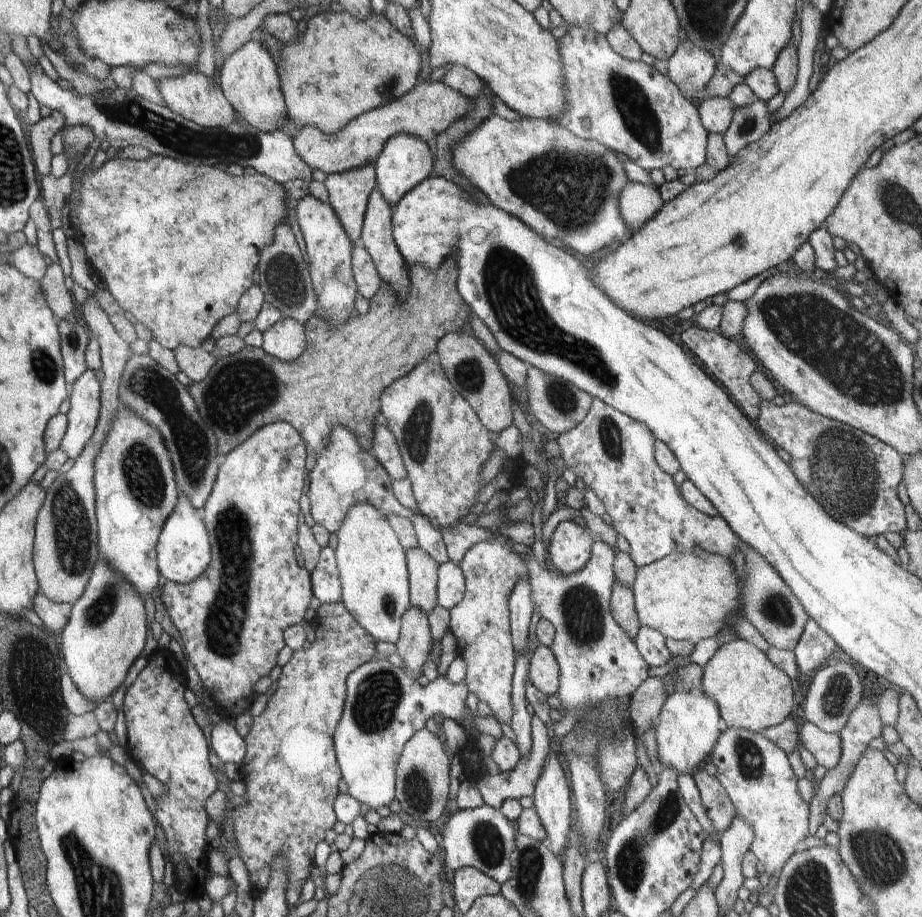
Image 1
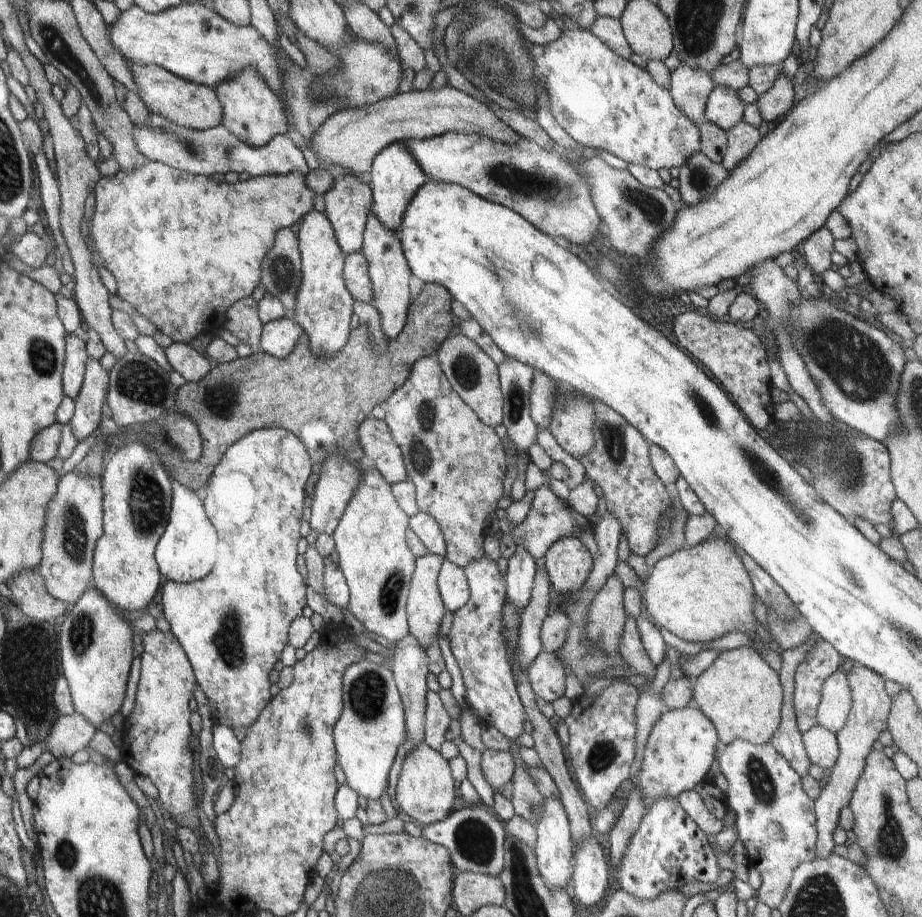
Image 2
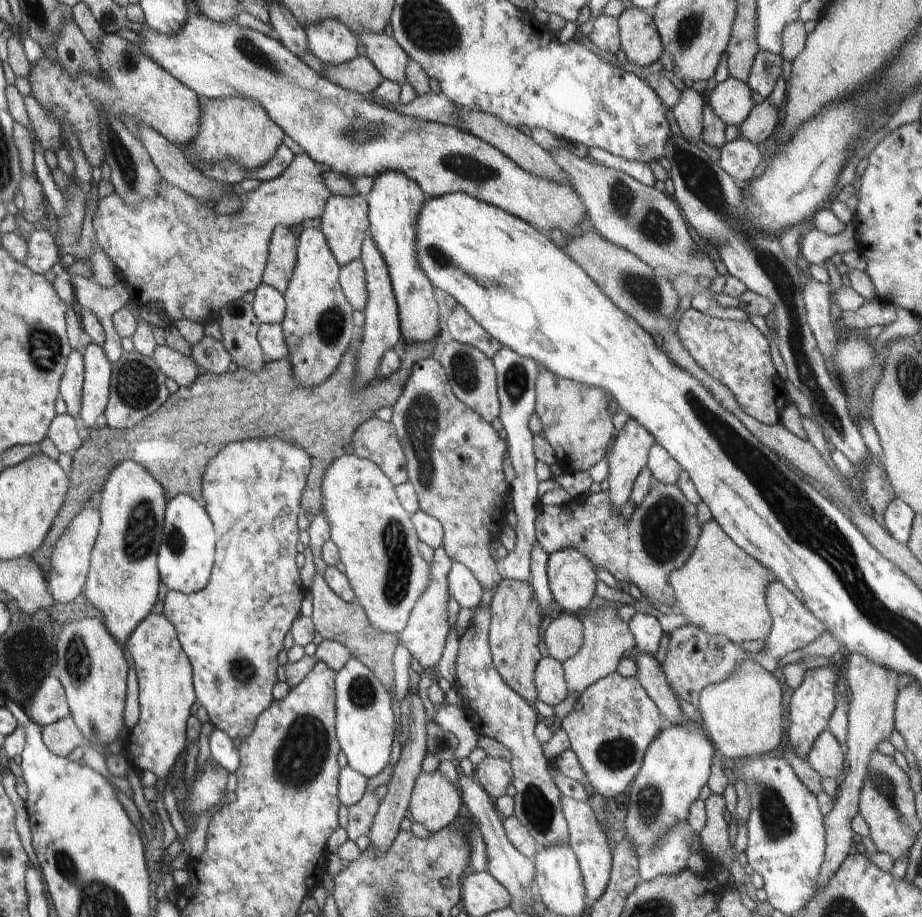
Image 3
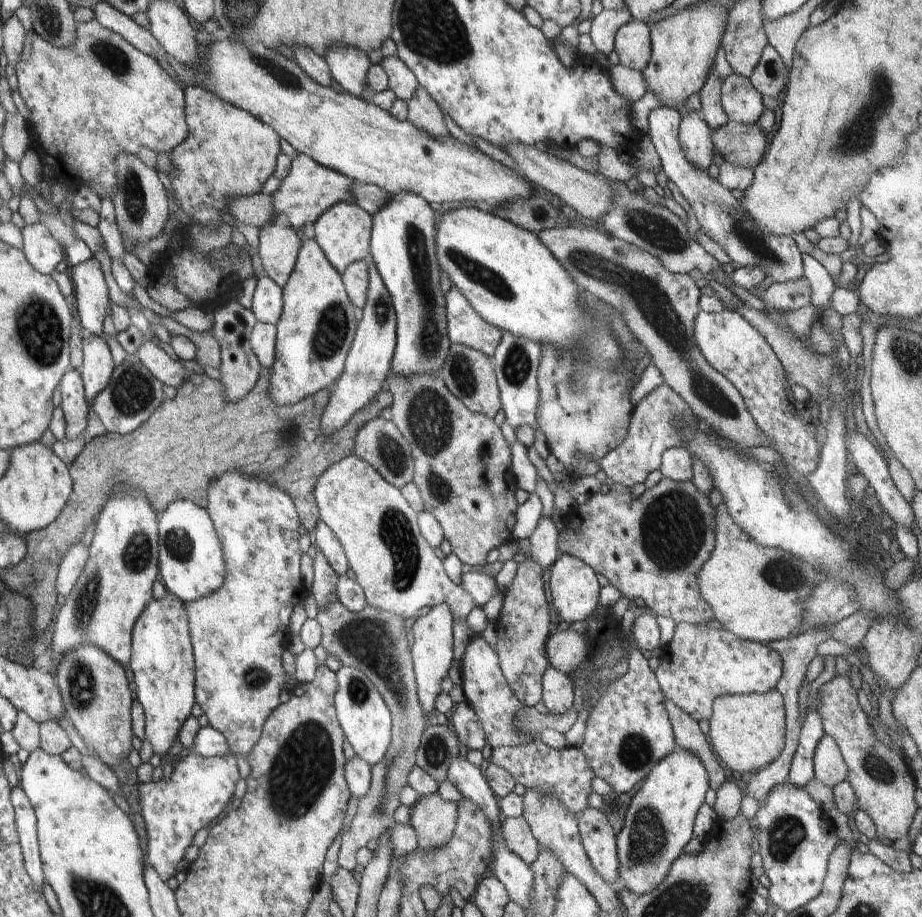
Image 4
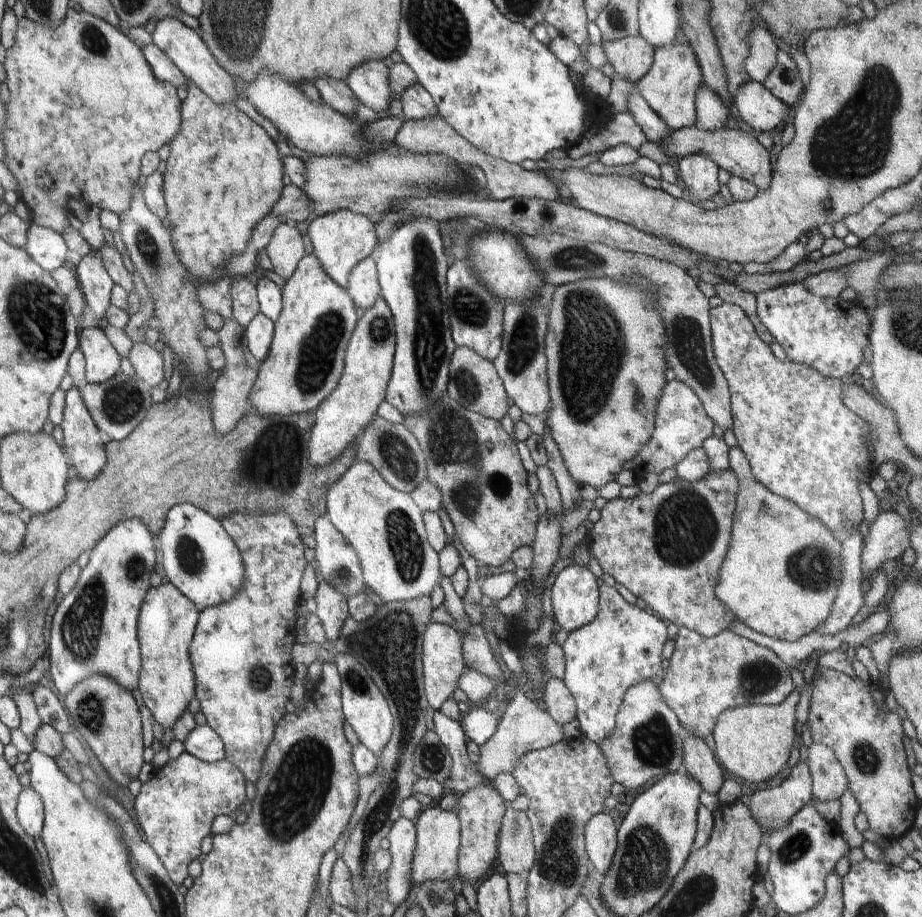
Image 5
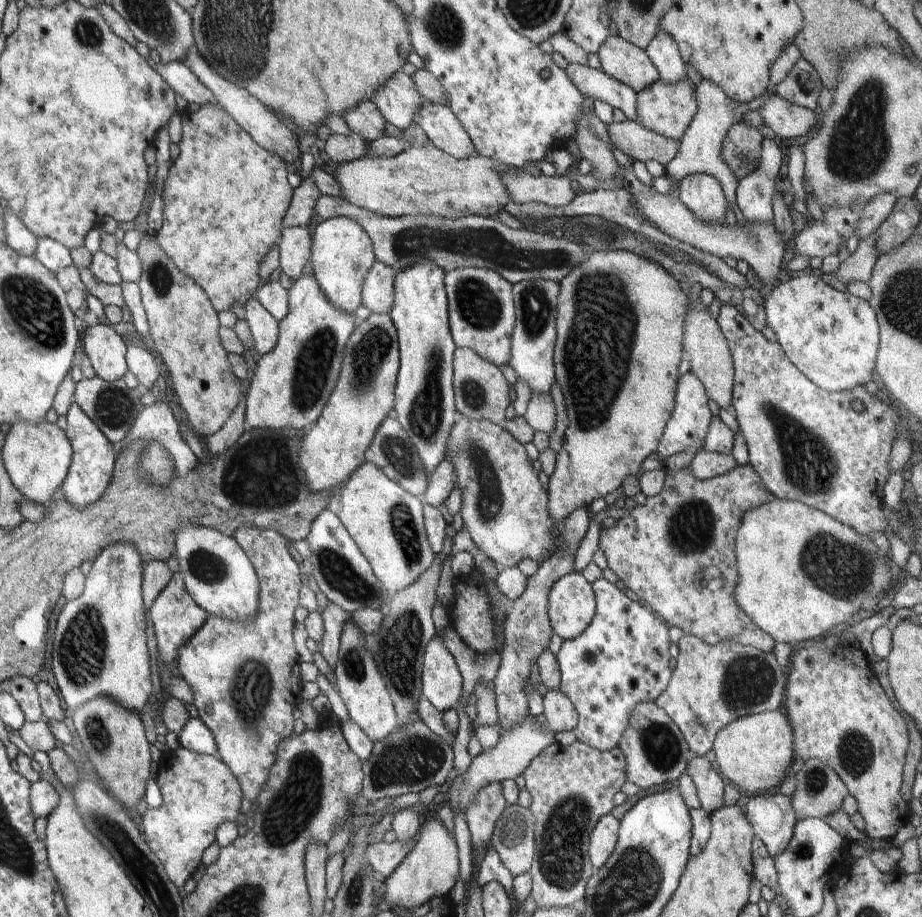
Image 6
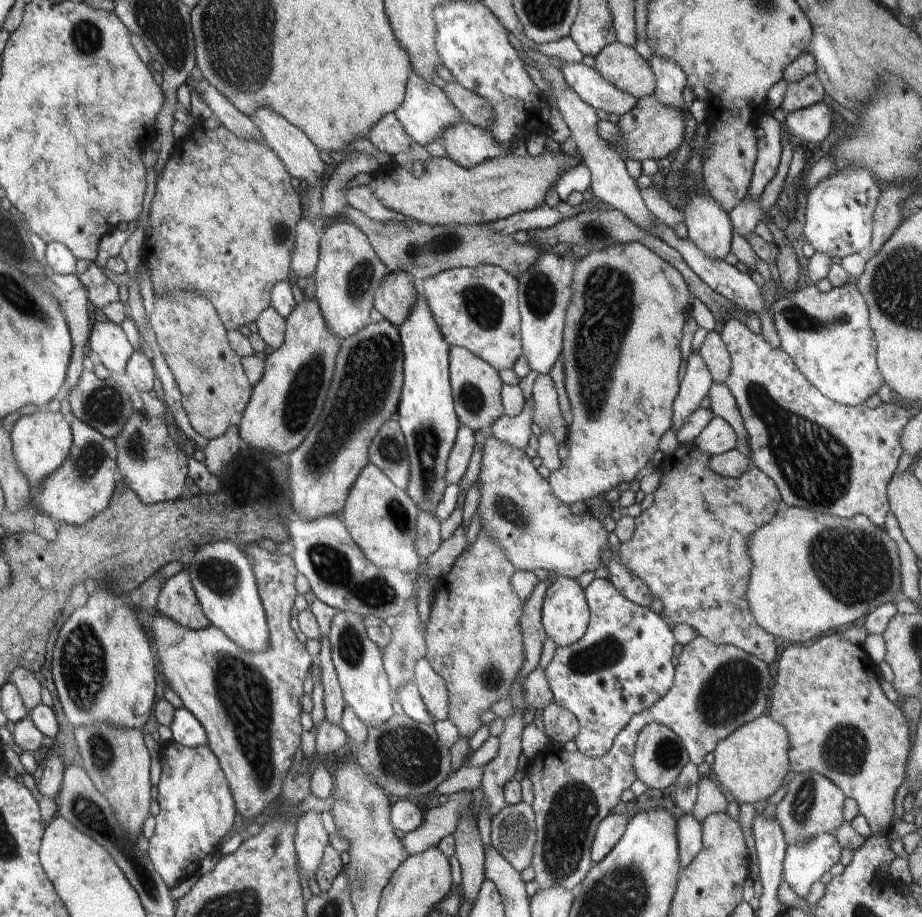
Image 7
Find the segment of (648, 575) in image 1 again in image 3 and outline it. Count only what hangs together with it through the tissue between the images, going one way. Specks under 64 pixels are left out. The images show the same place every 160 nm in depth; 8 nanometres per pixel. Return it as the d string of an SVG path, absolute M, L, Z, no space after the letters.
M714 520L702 526L695 551L678 570L669 576L675 590L676 614L686 616L692 624L711 635L724 635L732 642L767 640L773 620L767 605L767 587L776 580L753 556L746 554Z

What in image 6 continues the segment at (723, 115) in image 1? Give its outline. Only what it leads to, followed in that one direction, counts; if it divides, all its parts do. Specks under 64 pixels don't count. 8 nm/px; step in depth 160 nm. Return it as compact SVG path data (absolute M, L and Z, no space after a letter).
M775 93L762 104L758 113L764 120L764 126L768 126L777 136L788 140L808 137L818 122L818 115L812 110L791 104Z

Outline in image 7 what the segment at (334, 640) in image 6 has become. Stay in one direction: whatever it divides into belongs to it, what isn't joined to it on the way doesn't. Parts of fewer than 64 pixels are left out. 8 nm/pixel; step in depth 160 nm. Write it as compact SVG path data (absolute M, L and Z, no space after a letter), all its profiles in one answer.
M324 637L319 641L321 644L321 649L316 659L318 659L318 664L321 668L321 683L324 691L323 707L325 719L328 720L330 724L341 726L342 715L344 709L347 707L347 704L344 700L333 665L333 660L331 657L331 644L329 643L328 637Z

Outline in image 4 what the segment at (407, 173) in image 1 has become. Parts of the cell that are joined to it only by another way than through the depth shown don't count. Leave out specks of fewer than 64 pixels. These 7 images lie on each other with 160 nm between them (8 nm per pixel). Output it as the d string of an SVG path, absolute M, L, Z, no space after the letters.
M402 191L393 197L373 216L370 239L370 259L390 293L397 316L397 341L391 362L391 373L403 377L436 375L449 353L451 340L447 331L445 293L440 287L441 266L435 251L437 233L436 206L428 204L417 194Z

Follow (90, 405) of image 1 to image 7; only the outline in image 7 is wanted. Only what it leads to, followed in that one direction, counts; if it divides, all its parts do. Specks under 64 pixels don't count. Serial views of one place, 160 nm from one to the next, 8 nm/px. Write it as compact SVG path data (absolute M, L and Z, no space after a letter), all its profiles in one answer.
M112 321L96 322L89 334L89 345L112 374L124 374L134 352L121 325Z

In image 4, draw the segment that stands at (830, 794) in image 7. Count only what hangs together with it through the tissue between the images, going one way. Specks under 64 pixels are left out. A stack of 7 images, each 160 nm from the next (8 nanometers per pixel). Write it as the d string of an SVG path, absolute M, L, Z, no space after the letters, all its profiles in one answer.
M824 735L816 745L813 767L815 778L831 789L846 780L848 767L836 741Z

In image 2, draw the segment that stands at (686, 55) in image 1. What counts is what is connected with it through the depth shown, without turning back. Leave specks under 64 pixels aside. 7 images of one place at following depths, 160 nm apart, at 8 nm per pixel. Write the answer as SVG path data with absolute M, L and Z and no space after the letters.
M680 65L670 72L671 92L674 104L690 118L695 125L700 125L705 118L707 98L715 87L712 76L700 69Z

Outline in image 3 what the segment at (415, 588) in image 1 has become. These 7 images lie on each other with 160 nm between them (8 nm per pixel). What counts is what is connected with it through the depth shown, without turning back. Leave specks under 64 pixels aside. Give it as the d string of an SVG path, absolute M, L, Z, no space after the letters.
M443 546L434 549L434 556L431 562L431 580L426 592L418 599L418 602L411 610L407 625L397 636L398 645L402 642L408 648L413 665L420 671L430 670L439 666L446 644L448 625L448 597L447 576L451 569L452 560L446 554Z

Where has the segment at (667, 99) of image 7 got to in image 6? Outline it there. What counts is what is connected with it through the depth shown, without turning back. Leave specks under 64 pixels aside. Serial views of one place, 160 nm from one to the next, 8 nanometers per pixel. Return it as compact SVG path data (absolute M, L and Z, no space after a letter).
M666 30L656 32L645 52L664 82L674 84L691 75L682 61L678 44Z

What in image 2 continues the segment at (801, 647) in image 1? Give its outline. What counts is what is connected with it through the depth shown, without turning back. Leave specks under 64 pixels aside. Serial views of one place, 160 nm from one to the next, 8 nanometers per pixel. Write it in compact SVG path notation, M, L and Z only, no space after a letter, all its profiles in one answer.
M817 636L813 648L798 665L795 672L793 705L798 730L802 735L818 726L816 713L824 681L841 668L841 663L841 654L834 646Z

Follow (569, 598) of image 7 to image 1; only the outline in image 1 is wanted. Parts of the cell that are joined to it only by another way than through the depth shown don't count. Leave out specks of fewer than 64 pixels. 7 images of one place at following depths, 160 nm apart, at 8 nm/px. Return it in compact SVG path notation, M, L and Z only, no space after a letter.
M574 521L561 522L548 546L548 563L556 572L571 575L586 566L594 543L590 533Z

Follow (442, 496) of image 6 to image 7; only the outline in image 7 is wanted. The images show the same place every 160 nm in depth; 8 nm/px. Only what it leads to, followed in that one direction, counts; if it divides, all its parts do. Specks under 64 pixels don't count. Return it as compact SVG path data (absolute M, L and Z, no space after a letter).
M460 424L457 430L454 446L447 460L447 484L459 483L469 467L469 460L475 445L475 431L464 424Z

